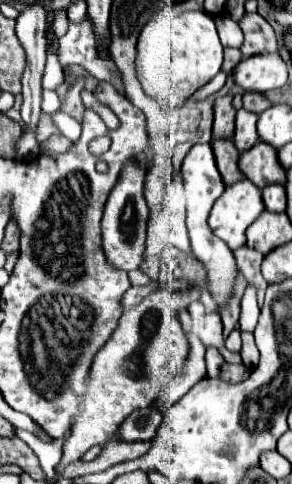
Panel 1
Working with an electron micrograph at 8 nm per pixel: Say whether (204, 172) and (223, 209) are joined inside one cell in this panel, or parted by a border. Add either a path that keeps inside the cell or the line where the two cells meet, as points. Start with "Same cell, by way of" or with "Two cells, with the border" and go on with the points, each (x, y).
Two cells, with the border (225, 185), (224, 193), (212, 206), (208, 224), (212, 232), (226, 242), (230, 250), (233, 251)

